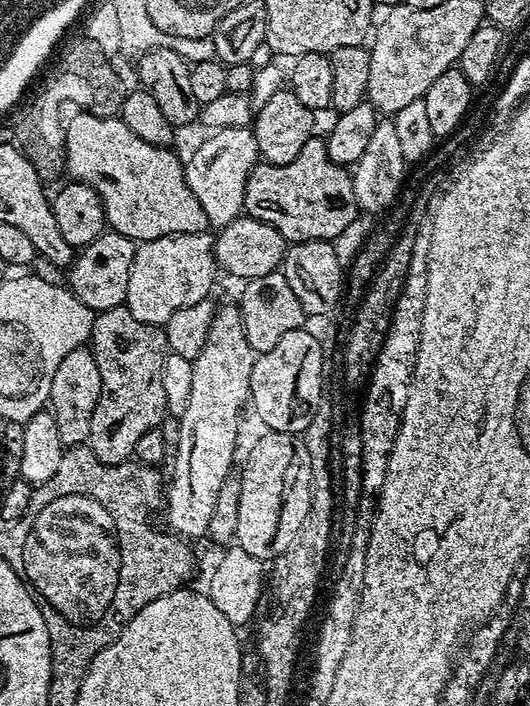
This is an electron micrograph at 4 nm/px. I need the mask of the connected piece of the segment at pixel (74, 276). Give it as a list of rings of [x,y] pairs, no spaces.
[[[106,230],[101,236],[94,238],[94,242],[85,244],[75,253],[66,272],[67,287],[93,313],[99,314],[121,307],[127,298],[127,283],[136,249],[137,245],[129,236]]]

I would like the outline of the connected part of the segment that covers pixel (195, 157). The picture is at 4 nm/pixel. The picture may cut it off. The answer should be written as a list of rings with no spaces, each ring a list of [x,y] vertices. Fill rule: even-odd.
[[[250,126],[213,129],[185,159],[186,182],[192,185],[211,229],[224,228],[243,213],[246,182],[258,161],[257,139]]]

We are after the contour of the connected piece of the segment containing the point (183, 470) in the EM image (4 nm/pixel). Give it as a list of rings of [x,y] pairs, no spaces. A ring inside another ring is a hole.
[[[235,303],[224,304],[215,309],[210,322],[210,334],[202,350],[192,361],[190,398],[186,401],[186,410],[180,415],[181,430],[179,443],[172,464],[172,481],[168,484],[168,524],[173,533],[180,538],[201,536],[210,526],[210,514],[214,514],[214,502],[222,482],[233,471],[232,459],[236,456],[236,431],[240,428],[240,411],[249,403],[250,374],[257,353],[252,351],[250,342],[246,342],[246,330],[242,326],[242,314]]]

